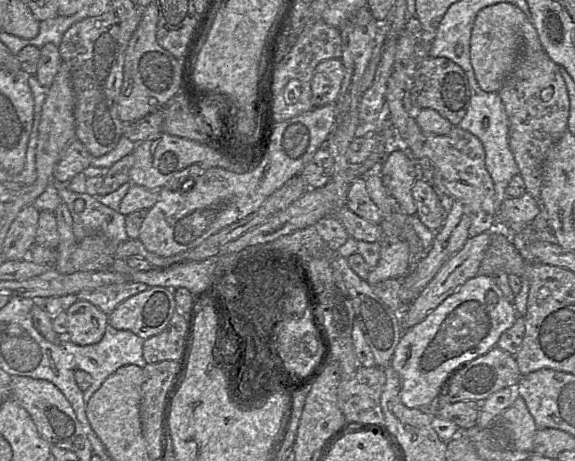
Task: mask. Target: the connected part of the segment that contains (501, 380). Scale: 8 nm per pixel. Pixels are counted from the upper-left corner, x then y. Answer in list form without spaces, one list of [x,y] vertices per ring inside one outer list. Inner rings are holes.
[[[495,346],[486,354],[458,368],[443,386],[438,400],[447,403],[461,401],[477,401],[482,403],[490,395],[503,388],[515,387],[520,378],[521,374],[515,355]]]

